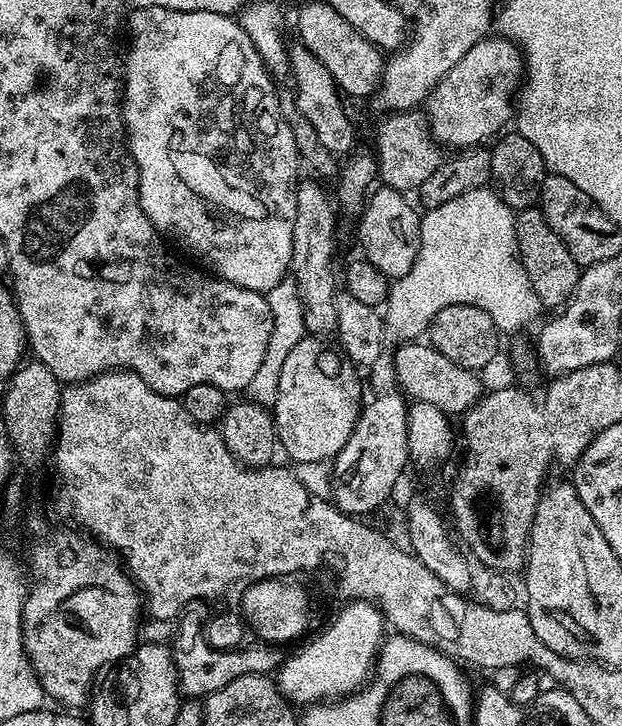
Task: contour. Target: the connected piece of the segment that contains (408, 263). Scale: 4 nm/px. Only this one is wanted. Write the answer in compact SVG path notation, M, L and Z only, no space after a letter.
M377 187L367 197L358 216L360 219L360 248L364 251L361 252L363 259L378 266L378 270L382 270L384 276L389 278L408 276L414 266L414 258L420 249L421 213L412 209L412 204L408 199L405 193L393 188Z

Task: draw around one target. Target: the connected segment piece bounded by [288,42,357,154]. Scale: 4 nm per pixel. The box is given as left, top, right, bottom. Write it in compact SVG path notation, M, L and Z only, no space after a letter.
M299 42L289 47L288 58L292 67L294 93L303 117L315 127L315 133L326 150L333 154L351 153L357 147L356 130L352 126L347 110L344 109L342 93L336 87L334 78L330 78L330 70L326 70L326 66L322 66L322 62L318 62L318 58L314 58L314 54L310 54L310 50L306 50Z

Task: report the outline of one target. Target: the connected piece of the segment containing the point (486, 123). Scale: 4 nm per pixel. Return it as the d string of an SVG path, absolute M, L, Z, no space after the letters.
M485 38L470 46L470 50L466 50L466 54L462 54L462 59L454 62L454 66L450 66L446 78L442 78L442 82L438 82L436 89L428 95L426 115L430 131L437 144L441 146L449 144L452 150L471 150L491 141L497 133L509 127L514 116L514 101L526 75L524 53L513 41L503 38L492 39Z

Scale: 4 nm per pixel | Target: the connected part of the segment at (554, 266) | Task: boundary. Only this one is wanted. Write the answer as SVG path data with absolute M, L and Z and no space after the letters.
M539 207L521 208L515 213L516 216L516 237L514 243L520 252L520 261L530 278L530 286L534 294L538 294L541 305L545 309L559 309L568 303L572 290L578 286L580 281L581 265L577 264L576 259L566 250L562 238L550 230L543 212Z

